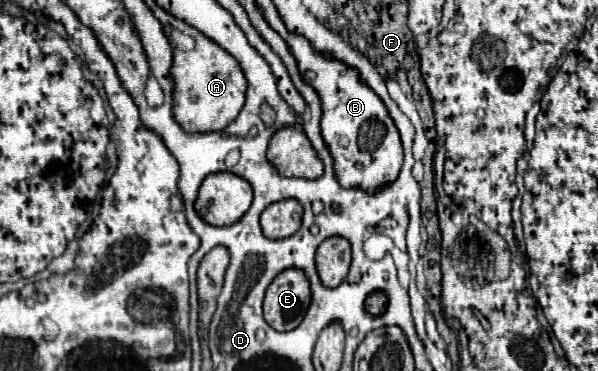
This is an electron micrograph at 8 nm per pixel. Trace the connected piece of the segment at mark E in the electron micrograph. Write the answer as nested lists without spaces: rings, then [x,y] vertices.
[[[286,269],[268,285],[264,319],[276,331],[292,331],[304,319],[310,305],[310,283],[300,269]]]

